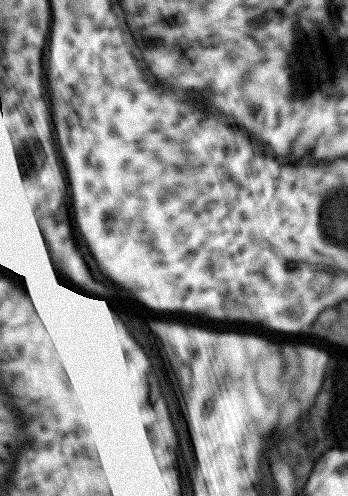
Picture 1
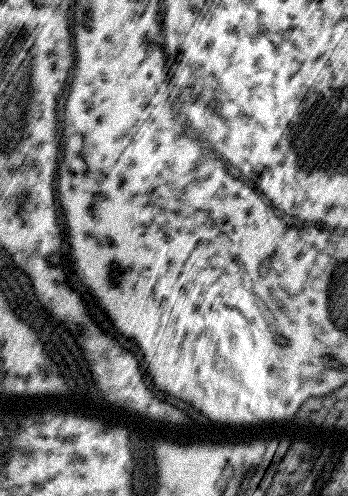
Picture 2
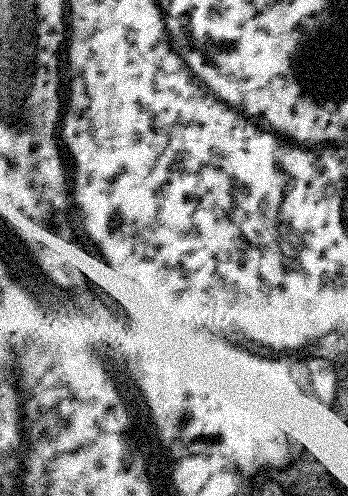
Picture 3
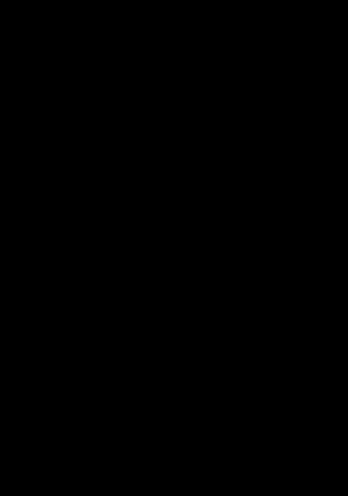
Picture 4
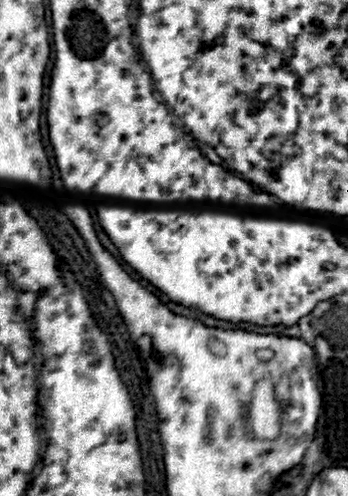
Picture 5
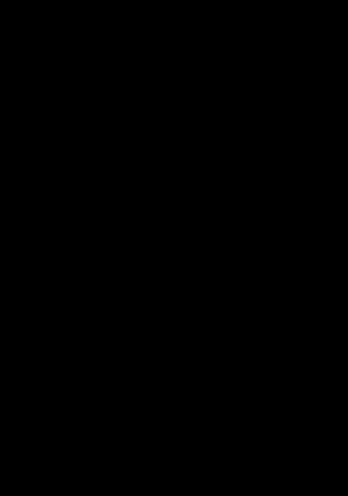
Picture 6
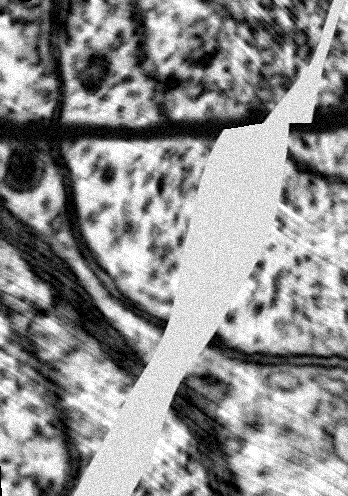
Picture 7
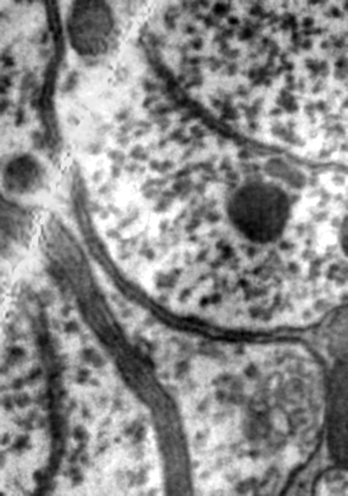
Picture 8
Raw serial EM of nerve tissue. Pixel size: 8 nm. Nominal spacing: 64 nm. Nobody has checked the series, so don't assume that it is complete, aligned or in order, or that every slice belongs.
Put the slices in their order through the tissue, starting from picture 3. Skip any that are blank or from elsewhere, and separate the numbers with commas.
3, 2, 1, 7, 5, 8

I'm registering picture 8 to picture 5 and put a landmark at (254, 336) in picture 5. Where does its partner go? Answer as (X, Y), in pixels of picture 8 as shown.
(259, 348)

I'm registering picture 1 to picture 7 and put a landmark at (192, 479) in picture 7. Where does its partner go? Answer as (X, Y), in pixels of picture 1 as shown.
(156, 411)

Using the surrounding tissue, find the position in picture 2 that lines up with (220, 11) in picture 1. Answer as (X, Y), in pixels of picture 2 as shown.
(238, 67)

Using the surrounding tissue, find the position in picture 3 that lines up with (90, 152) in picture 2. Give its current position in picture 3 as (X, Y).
(94, 96)

